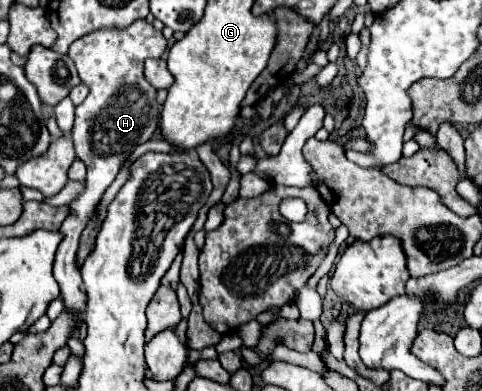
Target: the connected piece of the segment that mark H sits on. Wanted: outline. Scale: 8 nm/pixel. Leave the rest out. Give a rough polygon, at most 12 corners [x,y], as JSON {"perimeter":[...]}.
{"perimeter":[[146,20],[72,42],[88,84],[72,128],[86,190],[54,260],[84,318],[78,244],[122,160],[158,128],[144,60],[168,42]]}

